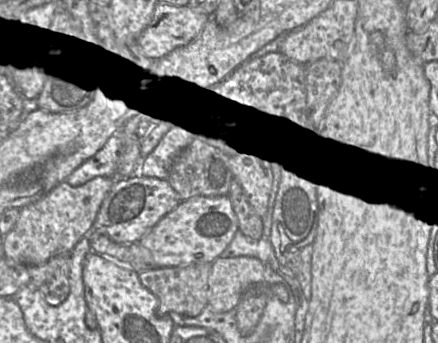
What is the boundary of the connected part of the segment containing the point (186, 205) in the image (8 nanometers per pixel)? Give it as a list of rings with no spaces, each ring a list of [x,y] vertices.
[[[194,196],[180,201],[177,207],[165,215],[140,240],[148,249],[159,268],[176,267],[192,263],[212,263],[222,255],[238,229],[238,220],[228,196],[205,197]]]

